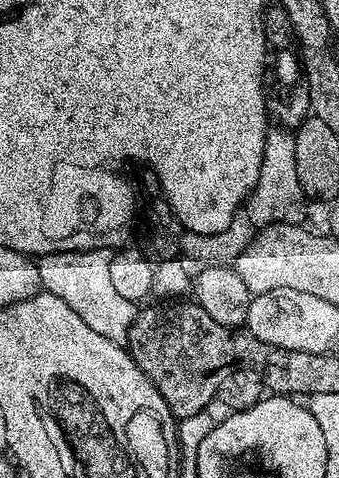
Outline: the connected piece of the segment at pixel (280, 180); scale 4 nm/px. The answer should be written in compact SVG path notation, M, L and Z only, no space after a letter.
M285 128L274 129L271 129L266 136L256 188L244 203L245 213L256 228L274 226L278 222L301 223L308 205L308 199L302 193L299 177L296 174L295 135Z

